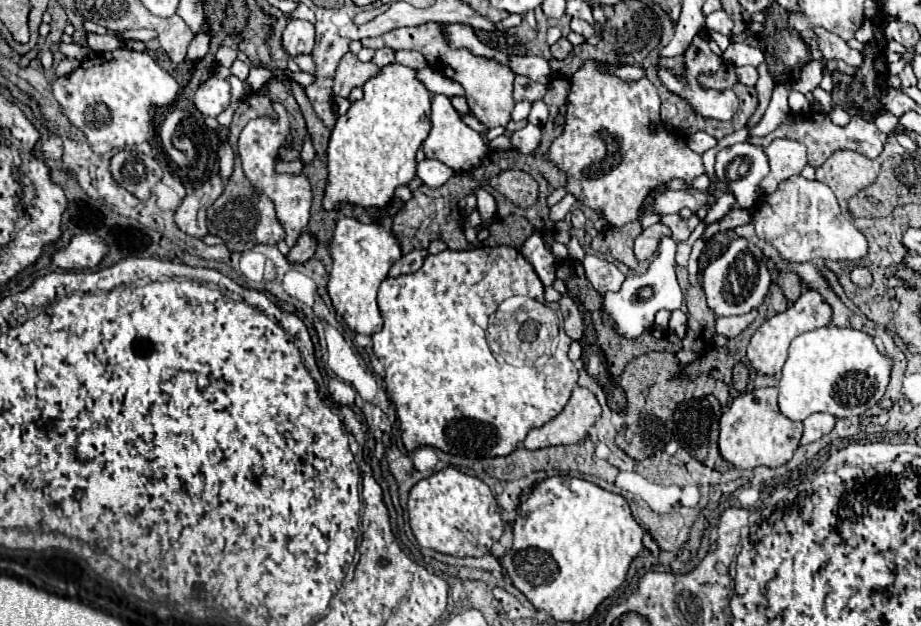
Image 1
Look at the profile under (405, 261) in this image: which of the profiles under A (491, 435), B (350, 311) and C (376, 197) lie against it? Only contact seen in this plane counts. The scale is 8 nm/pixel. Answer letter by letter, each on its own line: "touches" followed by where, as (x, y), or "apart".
A: touches (412, 272)
B: touches (392, 265)
C: apart

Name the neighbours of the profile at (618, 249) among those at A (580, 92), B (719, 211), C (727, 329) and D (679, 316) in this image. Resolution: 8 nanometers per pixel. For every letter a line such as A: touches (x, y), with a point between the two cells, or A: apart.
A: touches (623, 225)
B: apart
C: apart
D: apart

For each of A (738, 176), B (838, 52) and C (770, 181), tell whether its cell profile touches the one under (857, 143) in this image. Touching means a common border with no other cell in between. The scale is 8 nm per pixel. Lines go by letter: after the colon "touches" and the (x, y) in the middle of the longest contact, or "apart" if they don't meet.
A: touches (754, 144)
B: apart
C: touches (791, 139)

